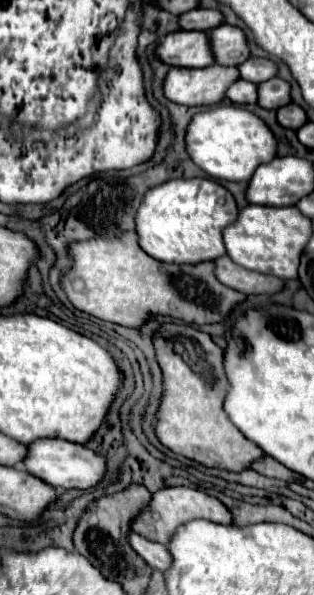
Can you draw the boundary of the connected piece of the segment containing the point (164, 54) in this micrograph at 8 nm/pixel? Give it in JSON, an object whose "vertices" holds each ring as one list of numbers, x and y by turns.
{"vertices":[[174,31,156,47,156,57,172,67,208,67,214,63,204,31]]}

